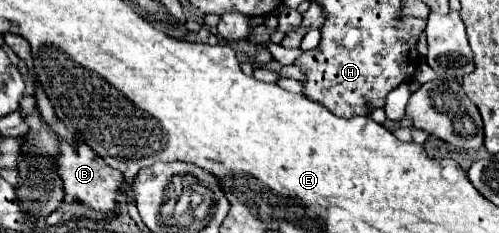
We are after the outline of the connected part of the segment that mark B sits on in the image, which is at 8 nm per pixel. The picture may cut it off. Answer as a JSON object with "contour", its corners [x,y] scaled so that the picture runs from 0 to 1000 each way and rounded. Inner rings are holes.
{"contour":[[[120,601],[120,678],[116,678],[116,738],[128,781],[132,841],[152,850],[164,876],[184,884],[188,901],[228,901],[232,893],[232,833],[244,815],[240,738],[224,730],[196,661],[188,661],[176,627],[160,618],[144,635],[132,601]]]}

